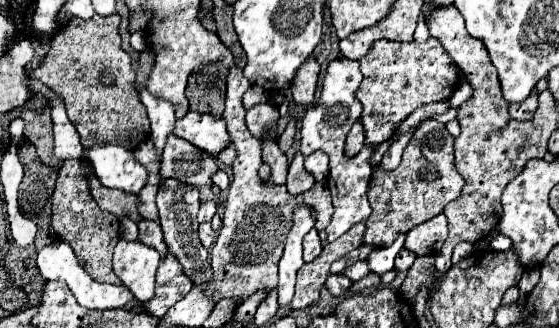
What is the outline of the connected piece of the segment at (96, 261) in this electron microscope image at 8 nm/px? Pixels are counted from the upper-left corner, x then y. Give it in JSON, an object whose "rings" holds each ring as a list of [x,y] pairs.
{"rings":[[[85,158],[77,160],[65,160],[59,178],[53,192],[53,230],[61,240],[67,240],[83,268],[91,274],[91,278],[99,282],[111,282],[121,284],[121,280],[113,272],[113,248],[119,240],[119,220],[111,216],[109,212],[103,212],[97,208],[91,190],[89,190],[89,178],[87,172],[91,172],[91,164]]]}

